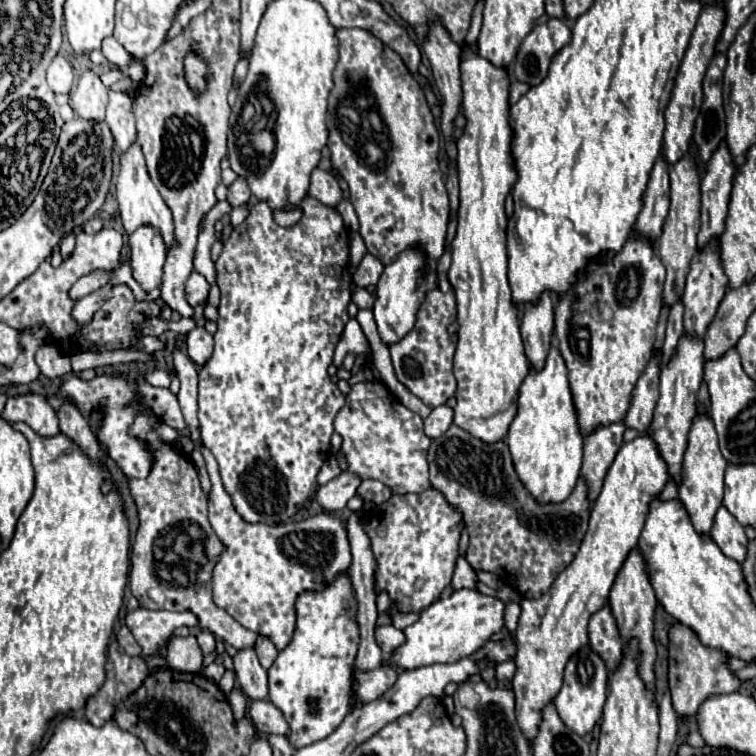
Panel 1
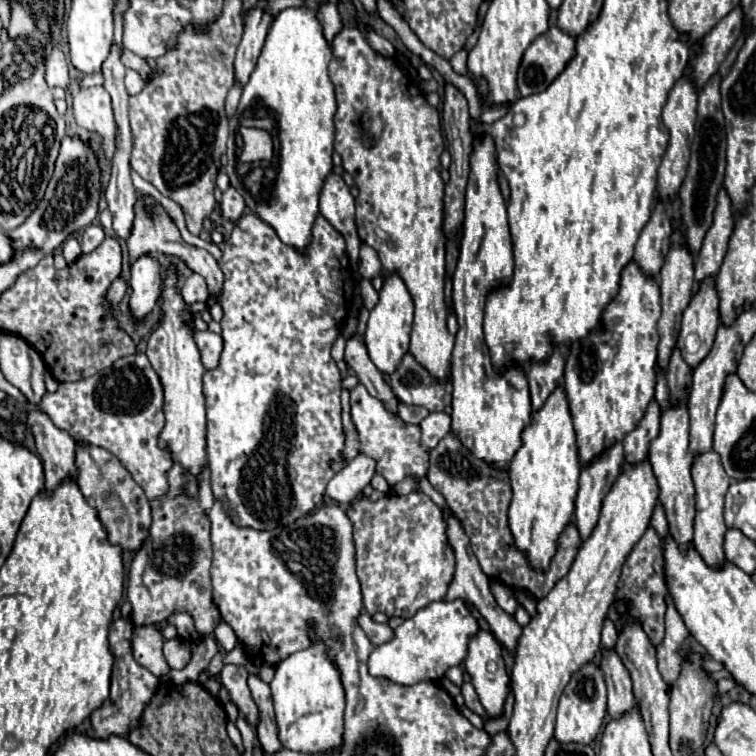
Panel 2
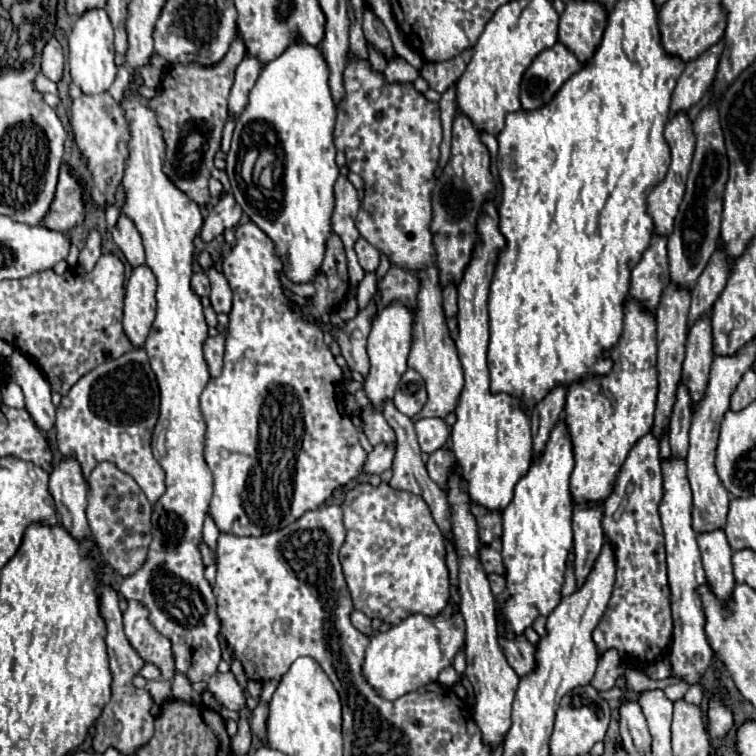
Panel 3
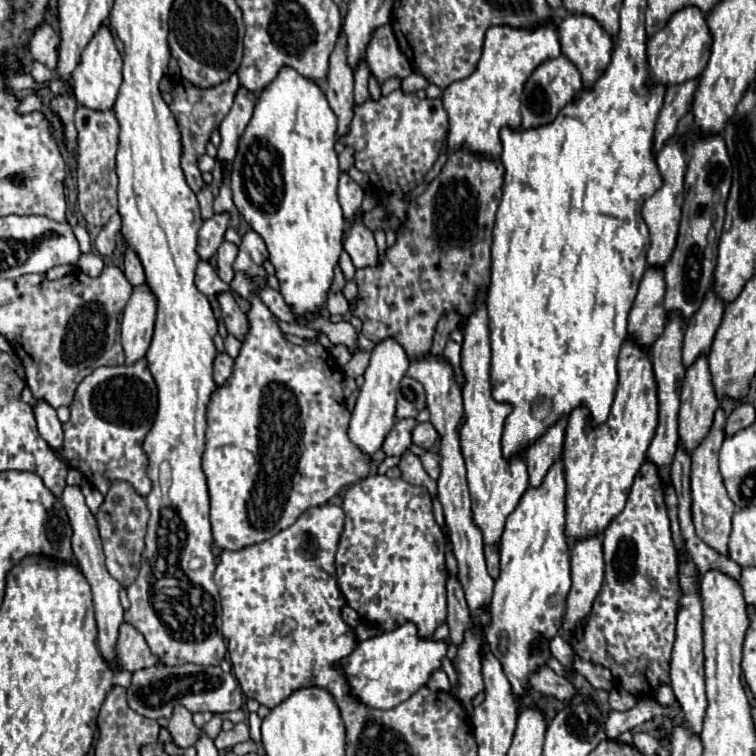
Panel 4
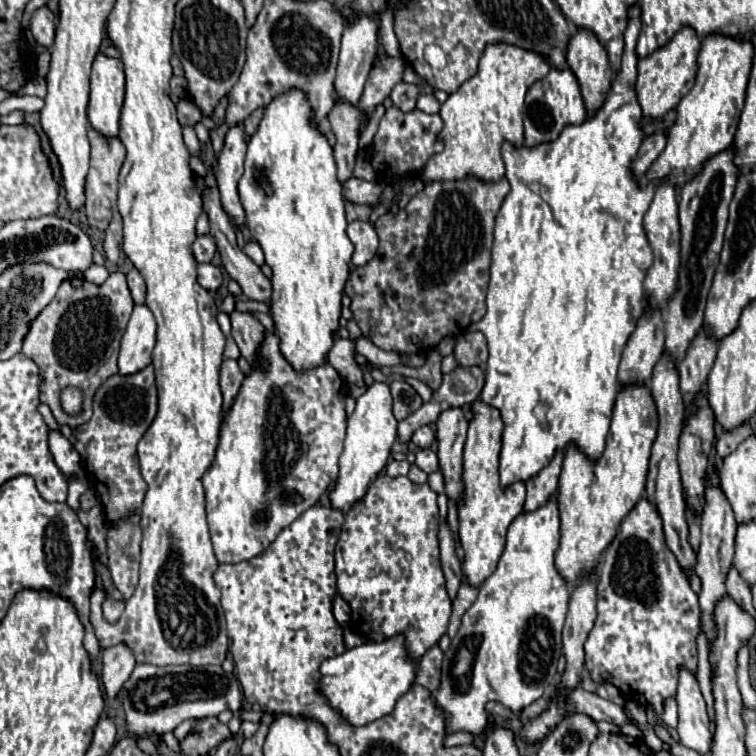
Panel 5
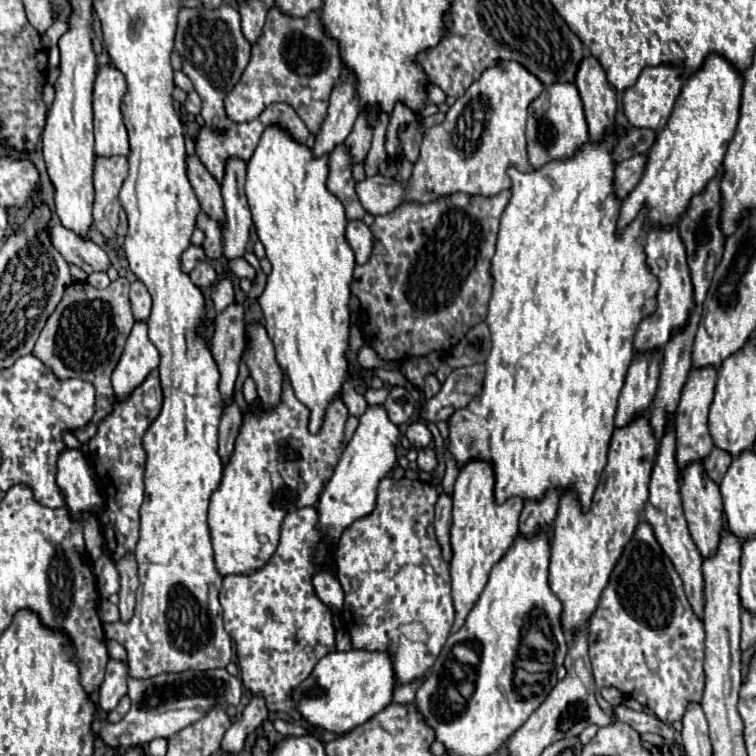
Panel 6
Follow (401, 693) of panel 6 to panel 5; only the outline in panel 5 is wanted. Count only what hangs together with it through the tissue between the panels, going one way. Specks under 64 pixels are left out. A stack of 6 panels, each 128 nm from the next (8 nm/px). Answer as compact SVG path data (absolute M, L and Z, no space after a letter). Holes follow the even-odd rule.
M439 646L430 648L418 662L418 670L416 670L416 684L428 688L428 690L436 690L438 686L438 676L440 676L440 664L442 664L442 650Z

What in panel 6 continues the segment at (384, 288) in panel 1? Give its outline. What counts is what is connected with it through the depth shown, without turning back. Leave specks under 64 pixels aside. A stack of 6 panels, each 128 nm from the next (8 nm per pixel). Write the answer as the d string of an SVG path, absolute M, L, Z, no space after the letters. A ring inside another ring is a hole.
M368 406L368 410L362 414L360 424L346 446L342 458L336 464L336 470L328 484L324 486L320 500L318 500L318 532L322 540L314 548L314 564L320 566L318 572L312 576L312 586L316 590L316 596L332 610L338 612L344 602L344 592L340 588L340 582L332 570L332 560L336 560L336 544L344 532L354 520L360 520L376 508L376 490L382 478L388 476L388 472L396 466L396 442L398 442L398 428L388 420L382 406Z

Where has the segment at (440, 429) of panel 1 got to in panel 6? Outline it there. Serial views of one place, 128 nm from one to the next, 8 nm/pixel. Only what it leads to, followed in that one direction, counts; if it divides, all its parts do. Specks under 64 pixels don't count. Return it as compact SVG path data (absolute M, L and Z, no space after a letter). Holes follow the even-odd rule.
M414 422L414 424L408 426L406 438L410 440L412 448L416 448L416 450L426 448L426 446L432 444L432 434L430 434L430 430L428 430L424 424L420 424L420 422Z

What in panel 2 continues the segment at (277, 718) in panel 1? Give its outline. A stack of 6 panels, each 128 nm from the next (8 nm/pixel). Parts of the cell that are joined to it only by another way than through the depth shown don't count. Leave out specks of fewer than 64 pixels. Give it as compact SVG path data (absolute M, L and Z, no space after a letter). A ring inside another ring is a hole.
M226 664L220 672L220 684L226 688L230 702L246 716L250 726L258 724L258 708L248 692L248 670L246 666Z

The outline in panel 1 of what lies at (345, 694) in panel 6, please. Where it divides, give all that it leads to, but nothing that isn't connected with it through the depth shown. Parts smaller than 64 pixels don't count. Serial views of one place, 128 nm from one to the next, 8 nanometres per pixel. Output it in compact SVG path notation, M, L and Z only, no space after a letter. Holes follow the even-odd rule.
M454 590L448 596L438 598L430 604L420 618L404 628L406 642L392 652L386 660L388 666L398 666L400 670L416 670L430 664L452 664L472 652L480 650L492 634L504 626L504 602L492 596L484 596L476 590Z

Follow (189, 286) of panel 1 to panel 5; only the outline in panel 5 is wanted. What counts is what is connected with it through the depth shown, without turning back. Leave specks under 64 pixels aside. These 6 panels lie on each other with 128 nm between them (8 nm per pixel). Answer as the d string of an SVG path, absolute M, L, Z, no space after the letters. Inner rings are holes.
M198 264L198 284L208 292L214 292L222 284L222 272L214 264Z

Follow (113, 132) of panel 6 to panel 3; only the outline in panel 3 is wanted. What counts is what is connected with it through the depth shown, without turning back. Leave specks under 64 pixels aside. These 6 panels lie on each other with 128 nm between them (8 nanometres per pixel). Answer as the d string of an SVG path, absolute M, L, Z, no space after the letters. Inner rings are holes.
M90 10L82 18L78 18L70 36L68 36L68 42L70 42L68 64L70 64L72 82L78 84L84 94L108 92L112 82L118 76L118 66L114 64L114 56L116 56L114 30L112 30L106 10Z

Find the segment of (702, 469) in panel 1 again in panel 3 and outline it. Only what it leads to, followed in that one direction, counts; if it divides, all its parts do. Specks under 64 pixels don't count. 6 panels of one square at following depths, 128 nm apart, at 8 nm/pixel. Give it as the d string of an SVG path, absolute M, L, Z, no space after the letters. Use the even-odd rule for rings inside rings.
M722 530L706 532L698 536L698 546L702 552L702 566L706 572L706 584L724 600L728 592L732 592L732 584L736 584L732 572L732 550L728 546L726 534Z

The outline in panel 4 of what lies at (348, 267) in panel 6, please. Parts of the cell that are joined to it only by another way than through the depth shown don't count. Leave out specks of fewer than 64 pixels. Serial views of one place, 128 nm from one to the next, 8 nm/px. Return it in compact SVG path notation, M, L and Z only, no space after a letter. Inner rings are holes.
M282 68L278 78L258 96L254 106L254 116L240 138L240 148L236 154L236 166L232 166L232 196L238 212L250 224L250 228L262 236L270 262L276 268L276 278L280 282L280 294L284 302L300 316L298 324L306 324L308 316L320 316L326 310L328 292L332 286L334 268L338 266L342 254L344 236L344 214L338 202L338 154L334 150L336 142L336 116L330 110L324 92L308 78L300 76L292 68Z

